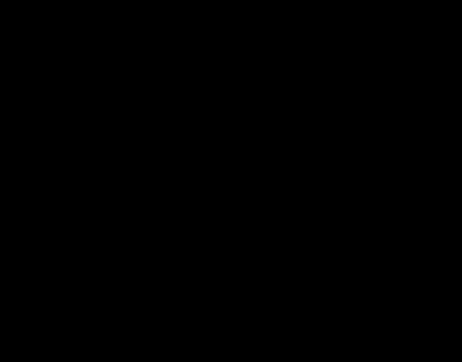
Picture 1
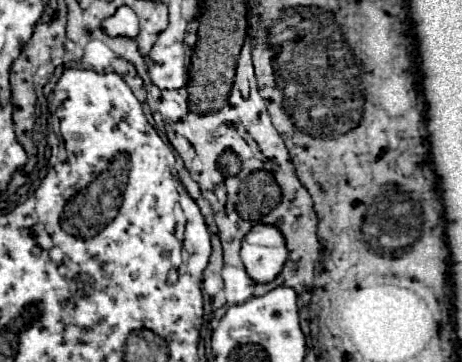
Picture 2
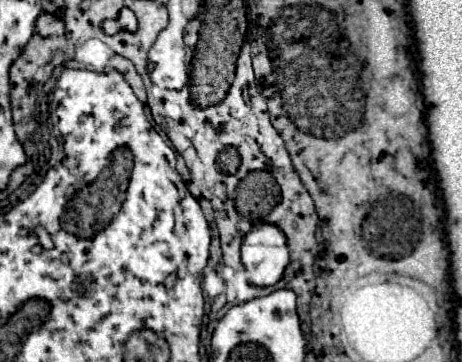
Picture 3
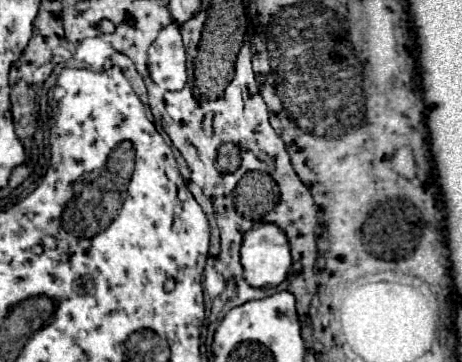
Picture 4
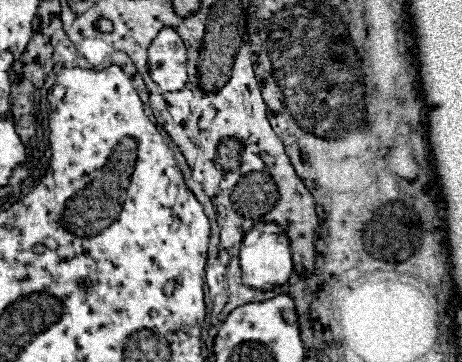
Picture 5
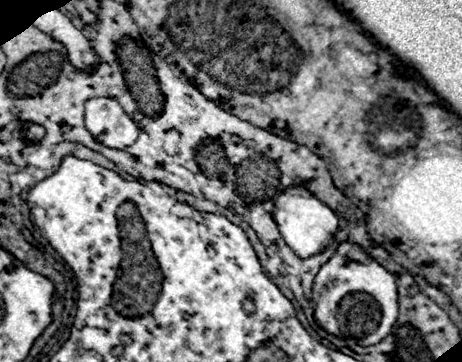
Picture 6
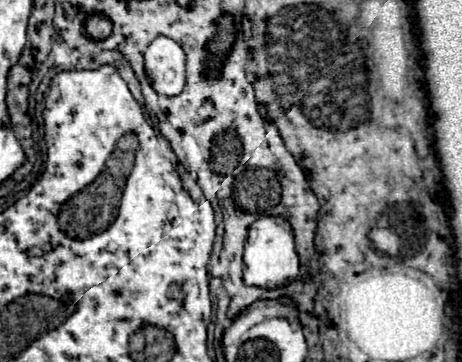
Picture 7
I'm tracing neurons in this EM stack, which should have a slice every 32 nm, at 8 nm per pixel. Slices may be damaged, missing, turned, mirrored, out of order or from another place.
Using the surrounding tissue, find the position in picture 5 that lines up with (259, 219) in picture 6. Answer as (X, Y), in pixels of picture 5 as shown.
(230, 228)

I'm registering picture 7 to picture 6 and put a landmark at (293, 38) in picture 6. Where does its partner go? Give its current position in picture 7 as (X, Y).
(372, 99)

